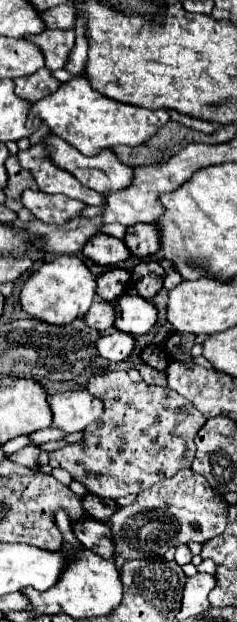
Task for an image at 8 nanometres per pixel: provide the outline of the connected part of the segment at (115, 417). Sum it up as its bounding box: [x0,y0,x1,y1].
[49,371,207,499]

